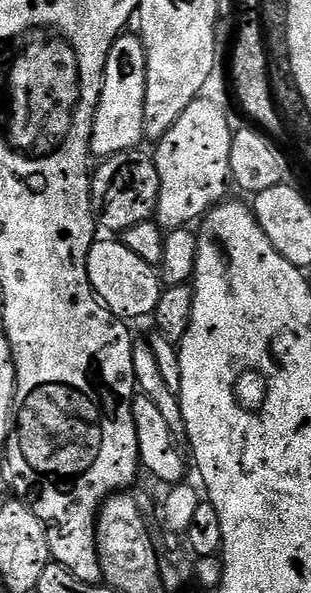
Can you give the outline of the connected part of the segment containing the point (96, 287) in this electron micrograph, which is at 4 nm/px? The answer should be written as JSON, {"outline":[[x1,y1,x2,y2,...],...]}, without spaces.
{"outline":[[96,240,87,256,87,278,91,289,115,317,122,317,128,323,134,323,138,317,150,318,164,291,156,266,133,255,133,251,129,251,122,240,107,240,111,241]]}

